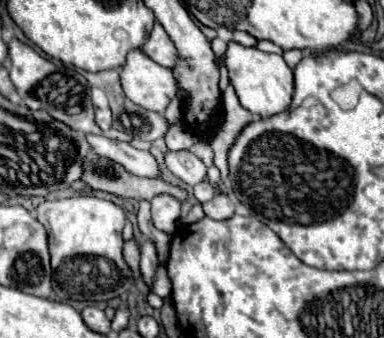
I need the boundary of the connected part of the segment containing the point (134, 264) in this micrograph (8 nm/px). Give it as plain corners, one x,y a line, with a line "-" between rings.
135,240
127,242
123,248
123,260
127,260
127,266
131,268
135,280
139,278
139,244

